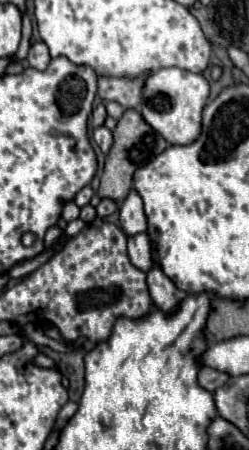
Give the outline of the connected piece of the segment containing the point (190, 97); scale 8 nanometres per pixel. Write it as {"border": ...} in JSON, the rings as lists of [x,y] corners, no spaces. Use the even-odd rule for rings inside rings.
{"border":[[[166,67],[158,69],[146,79],[140,113],[150,127],[154,127],[170,145],[186,145],[194,143],[202,131],[202,109],[208,101],[210,85],[208,81],[192,71],[180,67]]]}

